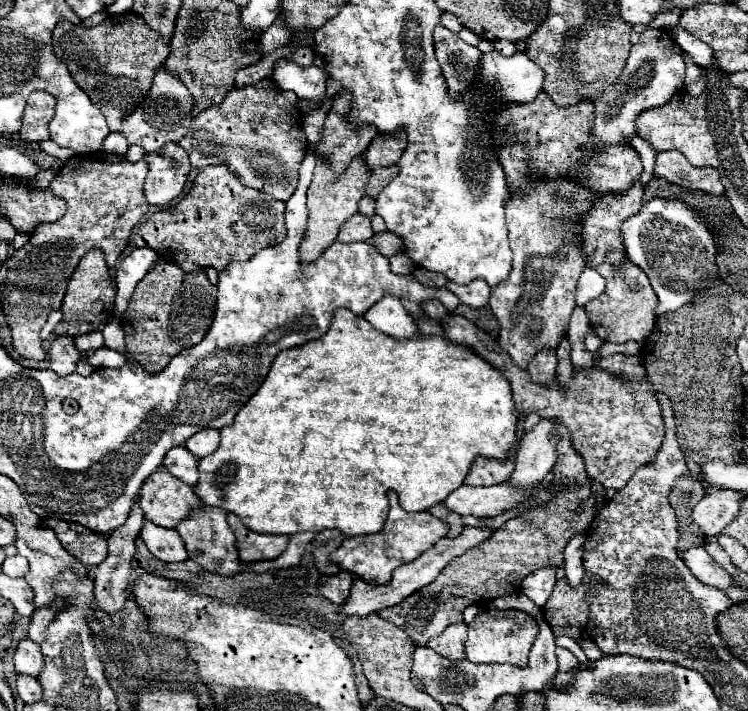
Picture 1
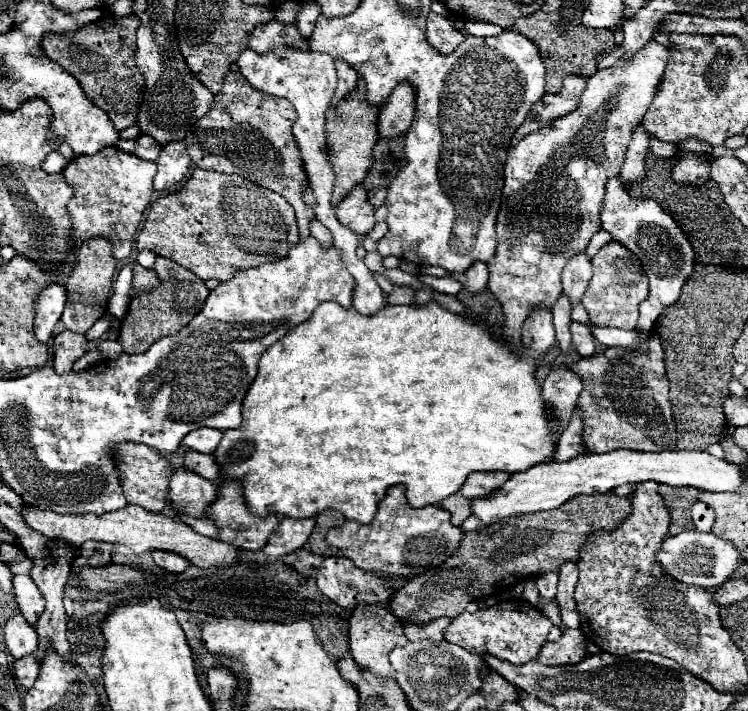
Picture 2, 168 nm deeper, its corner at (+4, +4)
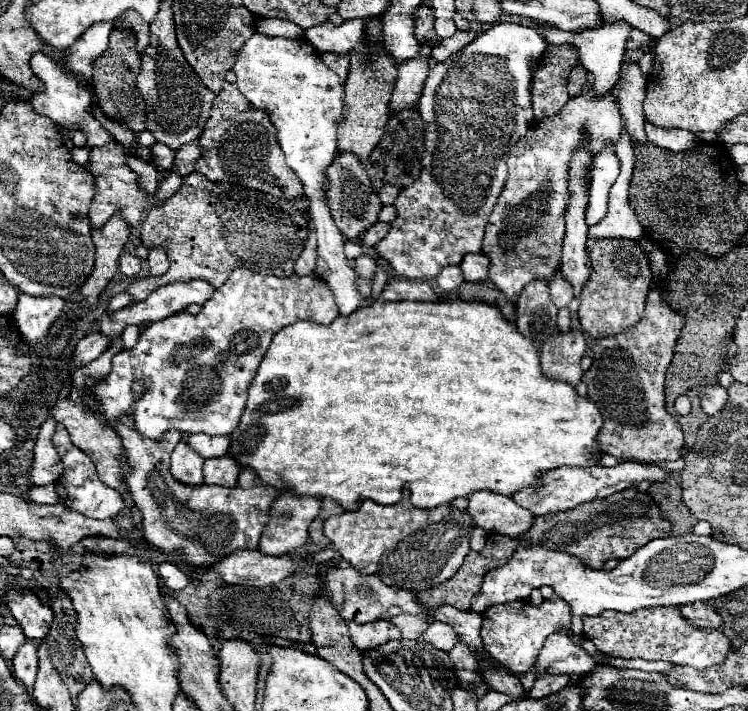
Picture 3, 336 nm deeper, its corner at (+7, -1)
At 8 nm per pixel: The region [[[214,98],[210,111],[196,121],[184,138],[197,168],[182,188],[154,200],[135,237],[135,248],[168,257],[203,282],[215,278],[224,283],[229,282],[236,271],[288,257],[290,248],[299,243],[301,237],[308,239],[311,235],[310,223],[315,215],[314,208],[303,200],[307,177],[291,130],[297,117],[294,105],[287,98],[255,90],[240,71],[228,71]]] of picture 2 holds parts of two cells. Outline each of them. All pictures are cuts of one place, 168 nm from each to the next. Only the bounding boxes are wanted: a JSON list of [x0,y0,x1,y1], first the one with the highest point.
[[184,71,315,239],[135,168,301,283]]

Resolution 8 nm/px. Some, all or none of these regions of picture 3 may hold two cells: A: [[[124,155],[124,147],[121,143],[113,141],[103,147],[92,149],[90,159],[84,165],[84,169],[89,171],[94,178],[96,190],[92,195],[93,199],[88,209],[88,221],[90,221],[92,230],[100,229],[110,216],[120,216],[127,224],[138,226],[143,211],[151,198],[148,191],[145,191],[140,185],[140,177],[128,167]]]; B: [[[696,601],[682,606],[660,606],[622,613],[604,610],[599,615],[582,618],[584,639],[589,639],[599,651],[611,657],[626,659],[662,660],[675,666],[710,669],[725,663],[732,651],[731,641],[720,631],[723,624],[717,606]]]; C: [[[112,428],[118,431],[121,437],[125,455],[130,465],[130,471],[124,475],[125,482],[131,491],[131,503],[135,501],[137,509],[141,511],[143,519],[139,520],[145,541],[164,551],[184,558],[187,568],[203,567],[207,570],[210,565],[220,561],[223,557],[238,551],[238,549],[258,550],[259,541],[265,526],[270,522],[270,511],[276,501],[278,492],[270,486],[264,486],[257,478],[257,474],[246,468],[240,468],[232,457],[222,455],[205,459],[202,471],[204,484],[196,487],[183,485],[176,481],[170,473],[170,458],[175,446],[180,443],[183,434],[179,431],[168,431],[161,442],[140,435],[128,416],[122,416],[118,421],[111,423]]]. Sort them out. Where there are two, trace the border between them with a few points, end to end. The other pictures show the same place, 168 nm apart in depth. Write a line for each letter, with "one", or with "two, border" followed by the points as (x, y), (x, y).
A: one
B: two, border (680, 606), (680, 612), (695, 626), (719, 629)
C: two, border (240, 468), (236, 483), (233, 486), (204, 484)

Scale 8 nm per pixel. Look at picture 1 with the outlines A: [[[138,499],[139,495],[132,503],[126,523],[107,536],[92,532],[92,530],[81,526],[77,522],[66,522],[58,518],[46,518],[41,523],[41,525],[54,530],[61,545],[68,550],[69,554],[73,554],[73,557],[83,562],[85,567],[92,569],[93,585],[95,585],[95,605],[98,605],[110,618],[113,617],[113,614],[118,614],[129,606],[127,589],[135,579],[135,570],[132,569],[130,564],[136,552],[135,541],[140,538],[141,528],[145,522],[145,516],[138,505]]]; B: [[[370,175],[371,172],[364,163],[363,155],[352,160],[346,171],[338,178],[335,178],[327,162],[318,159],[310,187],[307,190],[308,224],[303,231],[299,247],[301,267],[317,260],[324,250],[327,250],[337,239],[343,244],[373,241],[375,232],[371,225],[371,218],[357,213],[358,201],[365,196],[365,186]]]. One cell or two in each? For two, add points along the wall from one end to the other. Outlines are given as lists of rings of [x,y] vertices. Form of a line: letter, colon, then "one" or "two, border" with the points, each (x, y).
A: two, border (107, 536), (108, 554), (102, 561), (91, 568)
B: two, border (356, 212), (339, 228), (337, 238)

